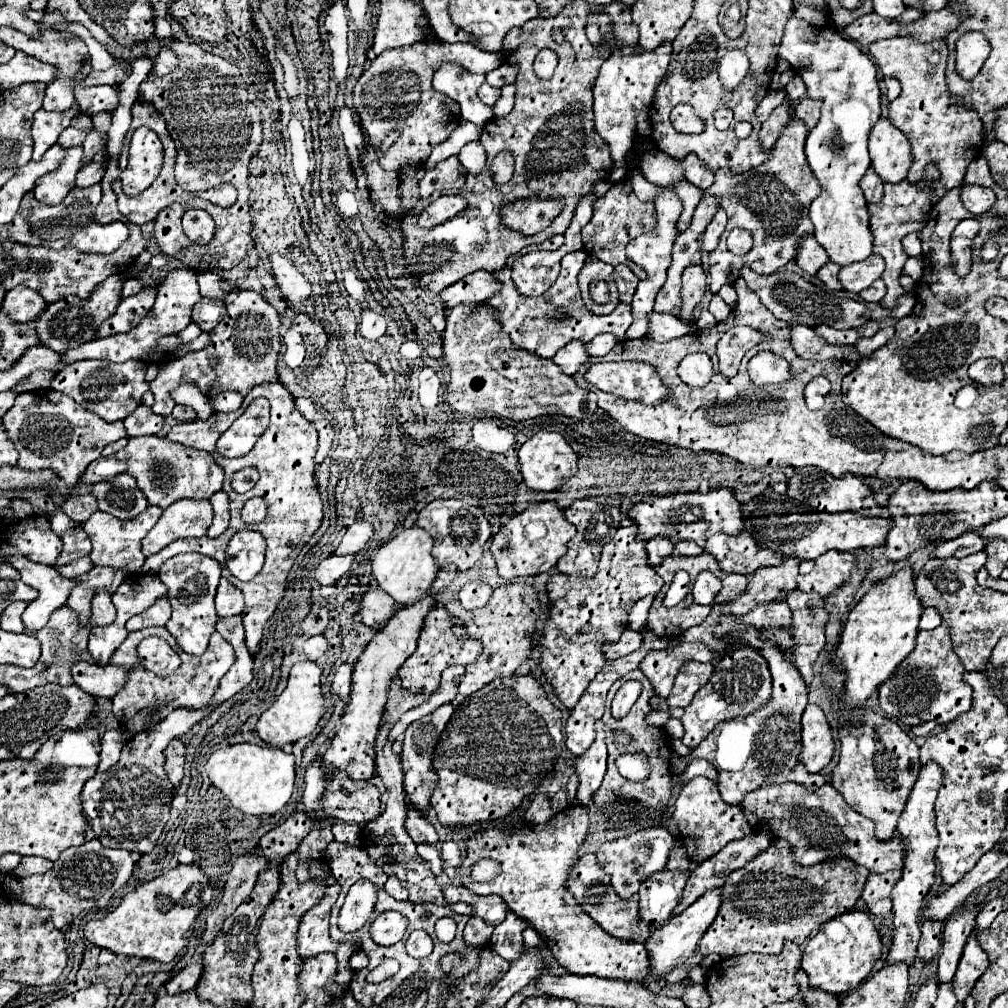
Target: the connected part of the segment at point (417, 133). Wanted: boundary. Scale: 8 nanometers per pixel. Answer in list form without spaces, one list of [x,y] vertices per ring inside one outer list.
[[[421,41],[409,47],[383,51],[363,71],[353,89],[353,103],[357,107],[357,113],[373,147],[379,147],[389,131],[393,129],[401,131],[401,139],[397,139],[395,145],[391,145],[389,151],[381,155],[381,163],[387,171],[401,169],[409,163],[423,165],[431,155],[431,149],[443,143],[461,121],[459,103],[447,99],[445,95],[439,95],[431,87],[431,75],[445,61],[445,49],[447,49],[447,61],[455,61],[465,69],[469,69],[471,73],[489,73],[503,63],[503,55],[485,53],[471,43]]]

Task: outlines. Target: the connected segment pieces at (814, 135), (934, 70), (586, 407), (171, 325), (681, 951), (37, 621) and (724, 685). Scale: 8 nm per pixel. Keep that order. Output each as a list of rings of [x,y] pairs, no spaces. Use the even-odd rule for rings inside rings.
[[[795,5],[793,15],[785,25],[783,31],[783,43],[779,47],[779,57],[785,59],[795,73],[801,75],[801,79],[807,85],[807,95],[813,99],[821,99],[821,119],[813,131],[807,135],[805,143],[805,155],[809,161],[811,171],[815,173],[819,185],[821,185],[821,195],[811,203],[809,217],[815,225],[815,239],[817,243],[827,251],[829,259],[837,263],[839,267],[847,267],[851,263],[859,263],[867,259],[873,251],[873,239],[871,239],[871,229],[869,229],[869,213],[867,213],[867,203],[861,193],[859,181],[865,175],[865,171],[871,167],[869,151],[867,151],[867,141],[869,133],[875,127],[875,123],[881,117],[881,91],[879,91],[879,81],[877,81],[877,69],[873,61],[849,39],[845,39],[839,31],[831,27],[821,27],[821,25],[833,25],[831,15],[825,9],[817,9],[813,5]]]
[[[895,37],[887,41],[877,41],[869,47],[875,63],[879,63],[883,75],[901,81],[901,95],[889,103],[891,123],[909,139],[913,145],[915,161],[911,165],[907,181],[913,185],[923,183],[925,167],[933,163],[939,169],[939,179],[933,183],[933,199],[939,201],[953,187],[961,188],[961,200],[967,210],[973,213],[989,211],[995,203],[995,193],[989,188],[963,184],[967,163],[981,153],[983,147],[983,123],[975,109],[963,105],[957,97],[947,91],[945,67],[947,67],[947,45],[937,39],[935,43],[919,43],[911,37]],[[975,149],[975,155],[973,155]]]
[[[459,305],[447,311],[445,321],[447,327],[443,331],[443,357],[449,363],[449,373],[451,373],[451,383],[447,387],[447,393],[453,395],[453,401],[463,401],[465,411],[471,413],[473,419],[487,415],[509,421],[525,421],[541,415],[565,415],[573,419],[585,419],[597,411],[595,393],[583,391],[573,381],[573,377],[563,375],[563,371],[559,371],[559,367],[555,367],[551,359],[539,359],[529,351],[515,349],[509,335],[499,327],[499,323],[495,323],[495,315],[491,315],[487,307]]]
[[[175,269],[169,271],[167,275],[163,275],[163,279],[159,279],[157,283],[157,301],[151,309],[151,313],[143,319],[143,323],[139,323],[139,327],[131,329],[129,333],[123,335],[115,335],[115,337],[107,337],[107,339],[93,339],[91,343],[83,343],[81,347],[75,349],[67,349],[63,353],[63,365],[75,363],[79,359],[105,359],[111,363],[123,363],[129,359],[151,359],[157,351],[155,341],[163,335],[171,335],[171,333],[179,333],[181,329],[185,329],[191,323],[191,309],[193,305],[201,299],[199,295],[199,287],[197,287],[197,277],[193,269]]]
[[[721,889],[705,891],[701,895],[701,899],[697,899],[693,905],[689,905],[681,915],[673,917],[667,925],[663,925],[661,929],[655,929],[649,935],[649,939],[645,941],[645,947],[647,947],[649,957],[651,957],[651,977],[663,977],[665,973],[669,973],[677,965],[685,963],[693,955],[693,951],[697,949],[699,939],[703,937],[703,933],[715,921],[717,913],[719,913],[719,907],[721,907],[721,901],[723,901]]]
[[[1,541],[1,553],[9,565],[13,565],[21,577],[23,583],[37,589],[39,597],[29,603],[29,607],[23,613],[23,623],[29,631],[39,631],[47,625],[49,615],[63,607],[67,603],[67,597],[71,593],[71,587],[75,585],[73,579],[63,579],[55,567],[33,563],[27,557],[23,557],[15,547]]]
[[[739,647],[739,651],[733,651],[731,655],[725,655],[715,663],[715,673],[711,675],[709,683],[701,687],[691,705],[685,707],[685,715],[681,719],[685,727],[683,743],[689,749],[695,749],[713,729],[717,723],[725,719],[735,719],[749,715],[751,711],[759,709],[767,699],[771,697],[771,673],[767,667],[767,661],[751,647]],[[721,681],[721,685],[719,685]]]

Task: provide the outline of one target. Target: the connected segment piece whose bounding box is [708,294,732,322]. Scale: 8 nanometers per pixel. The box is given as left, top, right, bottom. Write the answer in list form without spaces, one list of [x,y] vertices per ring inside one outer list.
[[[718,294],[712,296],[708,309],[718,322],[724,321],[732,310]]]

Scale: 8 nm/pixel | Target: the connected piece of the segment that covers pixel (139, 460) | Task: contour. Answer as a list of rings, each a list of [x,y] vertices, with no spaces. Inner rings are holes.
[[[157,435],[129,439],[125,451],[119,455],[99,457],[89,465],[81,481],[93,485],[103,481],[103,477],[115,477],[125,471],[137,481],[137,487],[145,493],[149,505],[157,505],[161,509],[167,509],[179,499],[211,499],[211,495],[217,493],[223,485],[223,469],[207,451],[187,449]]]

